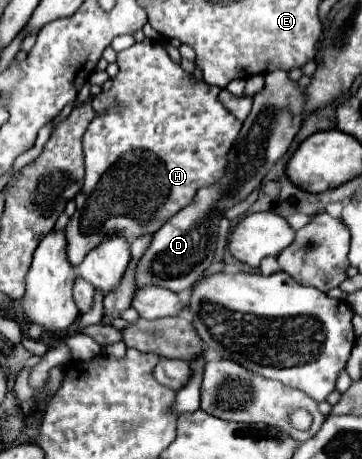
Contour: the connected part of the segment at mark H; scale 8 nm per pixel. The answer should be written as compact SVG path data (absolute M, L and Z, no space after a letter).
M144 38L142 42L118 52L118 66L120 72L114 78L112 88L108 92L100 92L90 102L98 114L112 106L120 106L122 112L118 112L118 118L94 118L82 140L86 178L82 190L74 198L78 210L66 226L68 260L72 266L80 264L90 250L110 236L120 234L130 242L140 236L154 234L174 214L194 202L198 188L218 184L226 174L228 152L242 126L242 122L220 102L220 88L184 72L156 40Z

